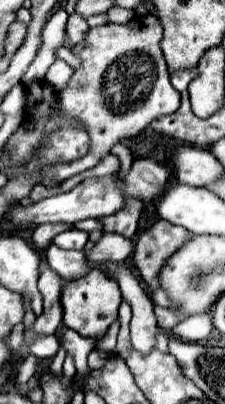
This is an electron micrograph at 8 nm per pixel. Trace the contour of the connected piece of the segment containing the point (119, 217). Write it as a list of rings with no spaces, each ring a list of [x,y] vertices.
[[[135,198],[125,200],[125,206],[121,210],[99,218],[103,224],[103,232],[115,232],[125,238],[133,238],[139,228],[141,210],[143,210],[143,204],[139,200],[135,200]]]

